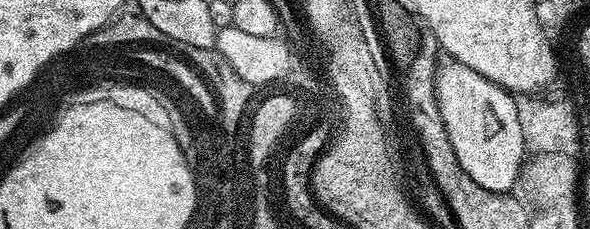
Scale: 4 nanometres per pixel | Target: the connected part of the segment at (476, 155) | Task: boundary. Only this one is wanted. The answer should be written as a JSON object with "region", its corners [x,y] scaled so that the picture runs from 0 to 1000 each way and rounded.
{"region":[[[766,258],[742,279],[736,393],[741,406],[746,559],[769,668],[780,672],[781,707],[800,773],[834,825],[856,821],[864,790],[880,790],[883,729],[893,699],[893,655],[880,555],[871,410],[812,328],[812,310],[798,310],[798,293]]]}

